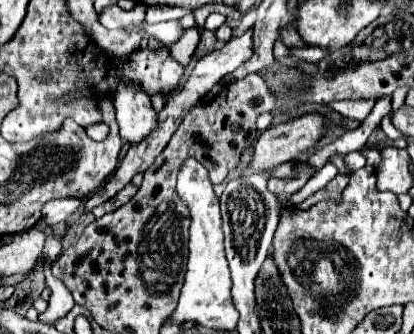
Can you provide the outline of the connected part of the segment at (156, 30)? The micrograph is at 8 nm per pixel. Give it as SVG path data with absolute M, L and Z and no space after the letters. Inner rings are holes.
M167 21L167 23L157 23L157 25L145 25L145 31L149 37L157 37L163 43L173 43L183 33L183 27L177 21Z

